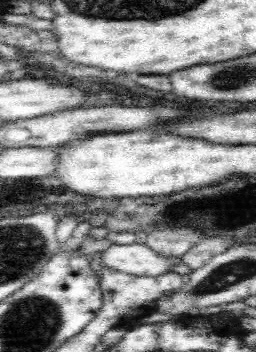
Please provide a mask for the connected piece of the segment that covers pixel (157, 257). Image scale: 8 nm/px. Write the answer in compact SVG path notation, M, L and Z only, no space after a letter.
M112 244L102 252L102 262L133 276L158 277L182 263L181 257L164 256L146 244Z

